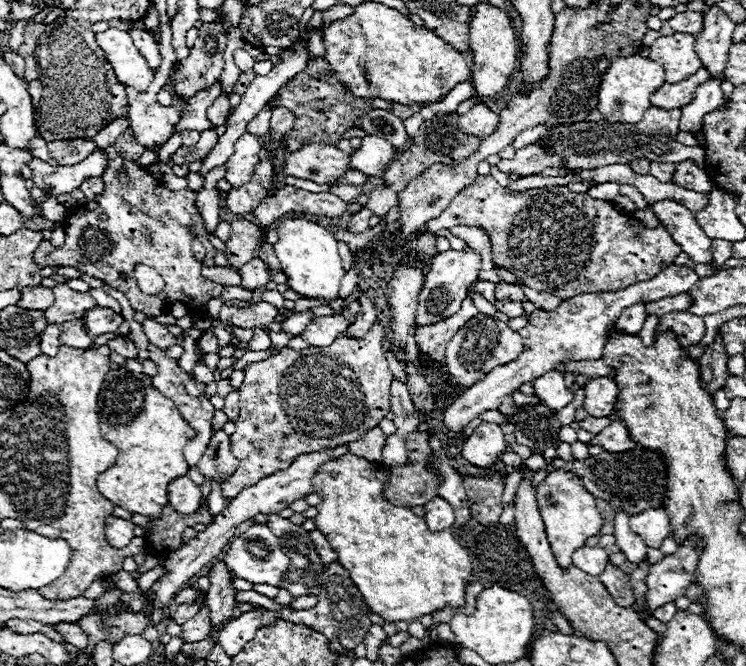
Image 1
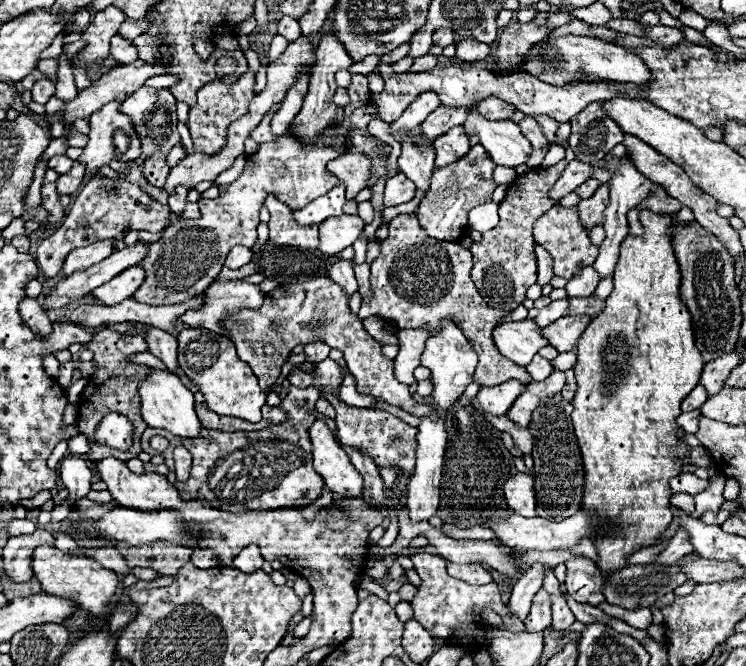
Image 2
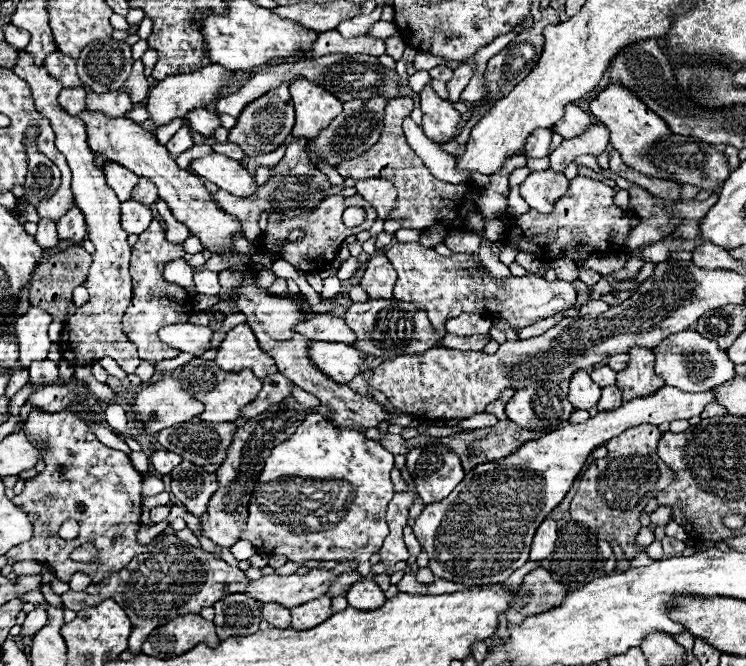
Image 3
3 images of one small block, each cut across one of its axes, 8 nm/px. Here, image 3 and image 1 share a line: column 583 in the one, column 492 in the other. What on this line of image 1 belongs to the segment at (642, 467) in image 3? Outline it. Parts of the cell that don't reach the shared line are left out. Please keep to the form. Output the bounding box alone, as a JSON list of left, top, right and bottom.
[464,472,502,524]

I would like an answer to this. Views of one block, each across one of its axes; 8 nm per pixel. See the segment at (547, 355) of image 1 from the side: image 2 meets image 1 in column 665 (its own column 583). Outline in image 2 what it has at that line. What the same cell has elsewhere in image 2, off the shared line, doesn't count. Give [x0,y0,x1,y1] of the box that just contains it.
[566,266,600,298]

